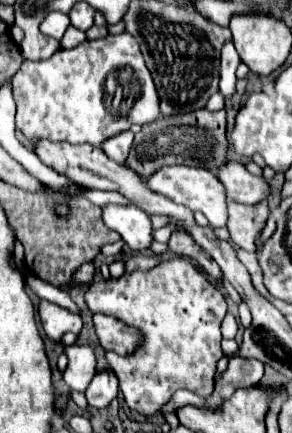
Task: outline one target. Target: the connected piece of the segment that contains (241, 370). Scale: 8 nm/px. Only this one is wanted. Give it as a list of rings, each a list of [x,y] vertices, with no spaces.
[[[232,357],[230,363],[228,363],[228,371],[224,375],[216,377],[216,389],[208,399],[180,389],[180,391],[174,393],[174,397],[170,401],[190,401],[192,405],[216,407],[224,399],[228,399],[234,393],[234,389],[254,387],[262,379],[262,373],[264,373],[264,363],[262,361],[246,359],[246,357]]]

